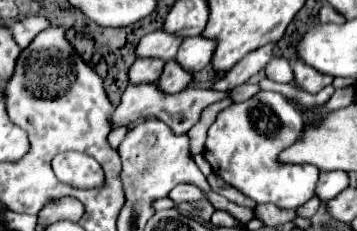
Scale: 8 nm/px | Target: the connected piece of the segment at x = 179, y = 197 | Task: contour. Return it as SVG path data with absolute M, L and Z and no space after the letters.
M182 183L178 187L174 187L168 197L174 201L174 203L184 203L184 201L198 201L198 199L204 199L202 191L194 185L188 185L188 183Z

